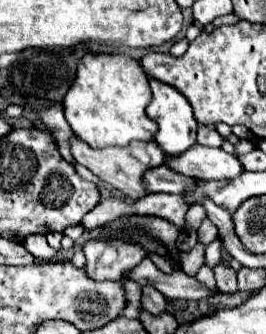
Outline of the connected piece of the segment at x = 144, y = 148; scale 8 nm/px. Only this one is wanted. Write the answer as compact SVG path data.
M76 135L70 137L70 153L76 159L76 163L88 167L92 173L96 173L98 177L102 177L106 183L110 183L114 189L126 193L126 197L130 199L142 199L146 195L146 183L144 183L144 173L148 169L160 167L164 163L164 155L162 149L156 143L130 143L128 147L108 147L106 149L92 149L88 147L82 139L78 139Z

